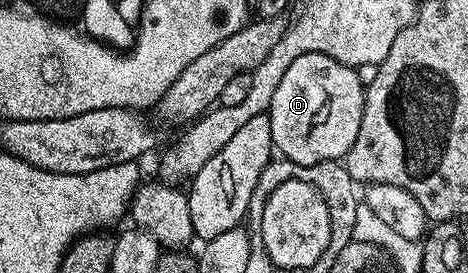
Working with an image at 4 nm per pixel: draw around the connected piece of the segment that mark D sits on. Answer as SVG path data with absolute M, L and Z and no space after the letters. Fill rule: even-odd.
M301 54L285 70L271 103L273 145L284 161L300 168L314 169L326 160L342 161L357 142L361 114L367 97L356 69L345 66L325 54Z

